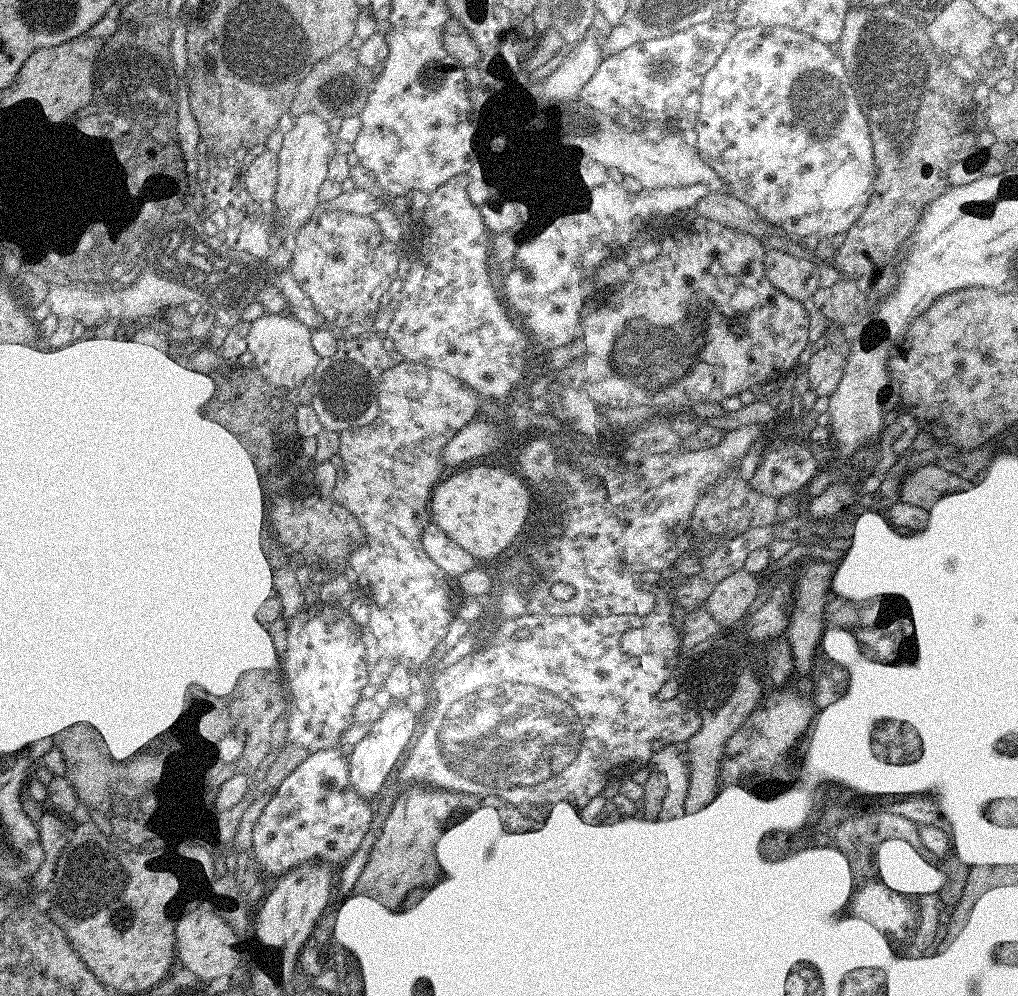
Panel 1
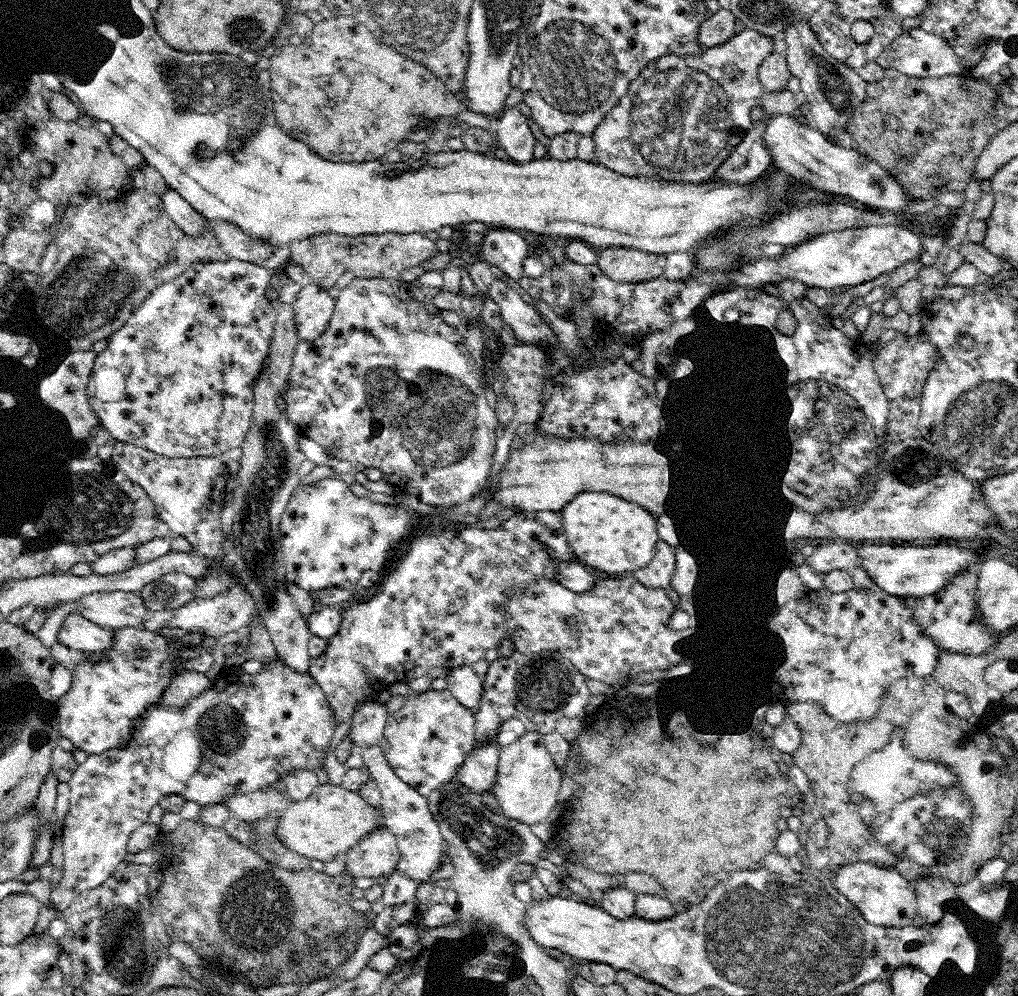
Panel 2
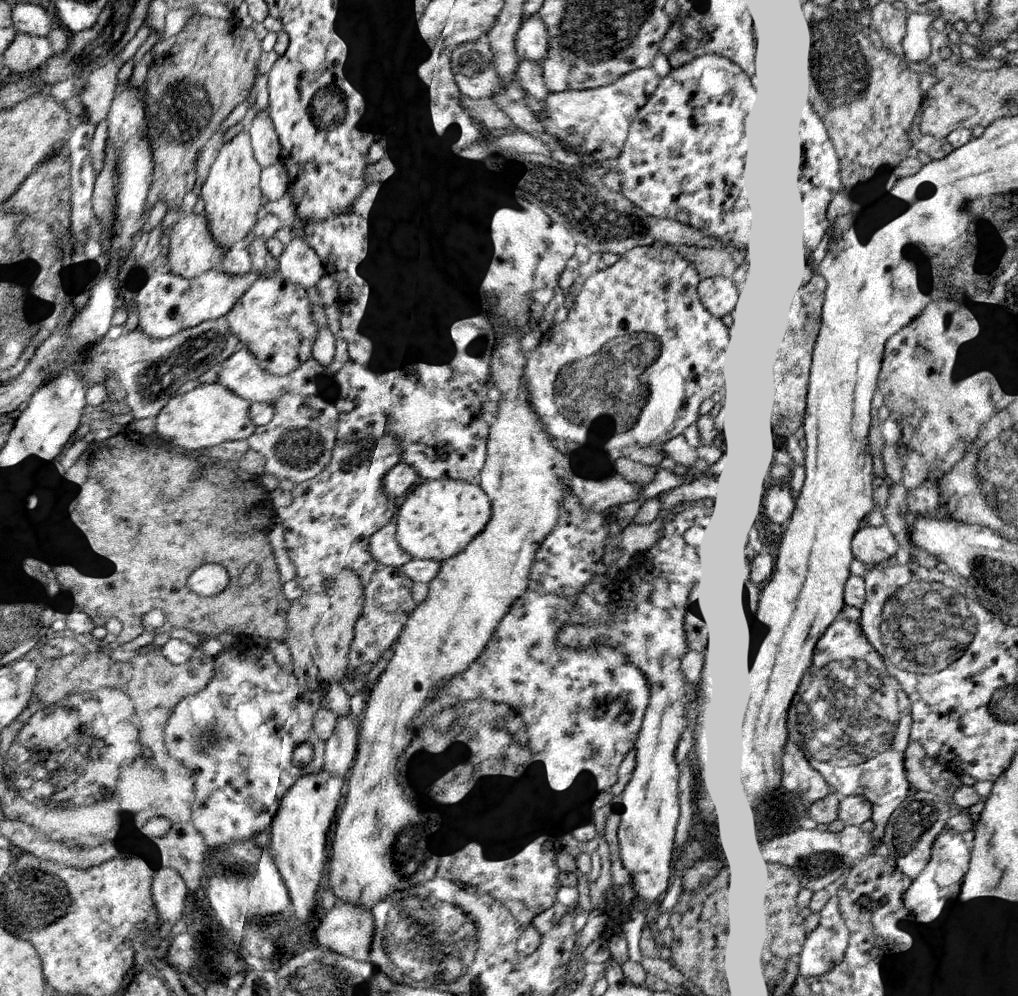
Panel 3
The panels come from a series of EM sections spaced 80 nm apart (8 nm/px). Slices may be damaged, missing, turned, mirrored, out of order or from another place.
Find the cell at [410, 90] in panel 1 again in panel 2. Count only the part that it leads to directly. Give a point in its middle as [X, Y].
[238, 736]

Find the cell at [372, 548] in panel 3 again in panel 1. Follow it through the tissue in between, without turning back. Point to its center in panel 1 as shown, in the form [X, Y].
[443, 551]

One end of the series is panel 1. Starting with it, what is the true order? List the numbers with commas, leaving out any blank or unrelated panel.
1, 2, 3

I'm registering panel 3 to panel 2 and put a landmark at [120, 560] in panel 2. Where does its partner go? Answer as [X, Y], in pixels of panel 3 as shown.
[530, 34]

